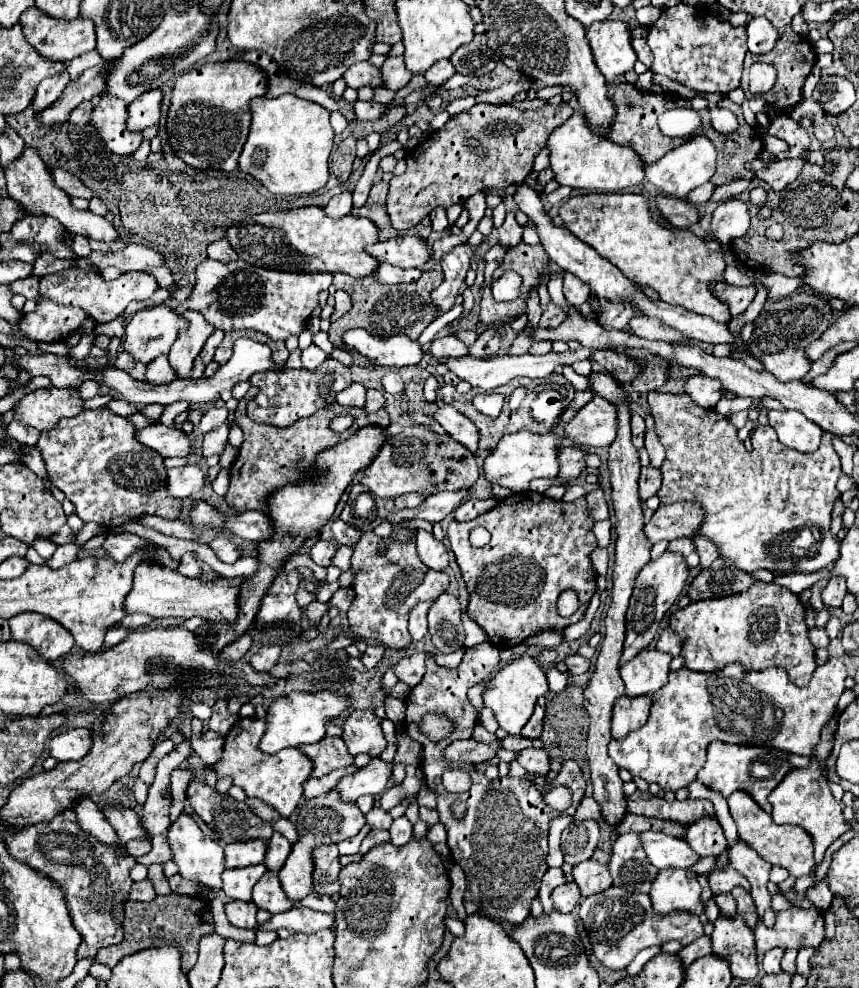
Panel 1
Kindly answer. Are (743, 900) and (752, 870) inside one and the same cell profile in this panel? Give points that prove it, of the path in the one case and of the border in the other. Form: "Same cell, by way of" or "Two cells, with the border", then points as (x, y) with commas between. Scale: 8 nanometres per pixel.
Two cells, with the border (751, 893), (759, 922)

